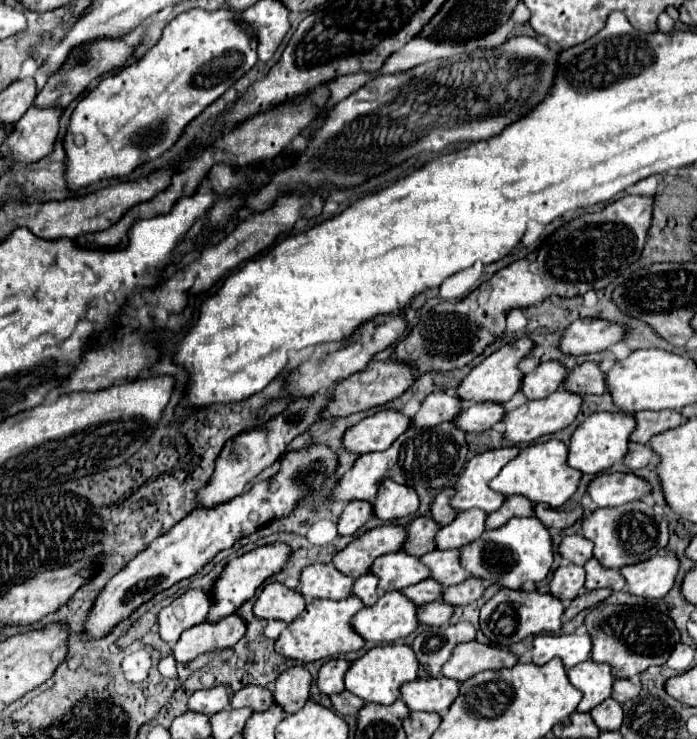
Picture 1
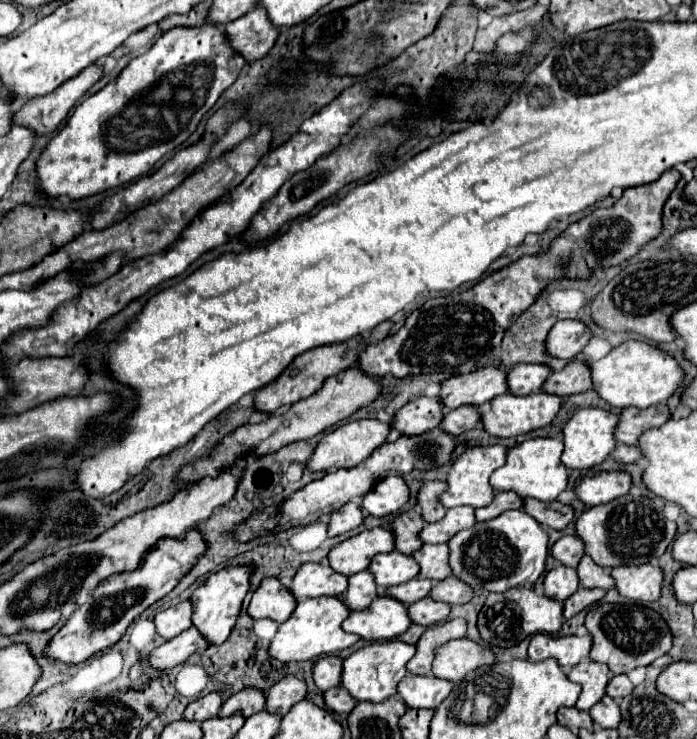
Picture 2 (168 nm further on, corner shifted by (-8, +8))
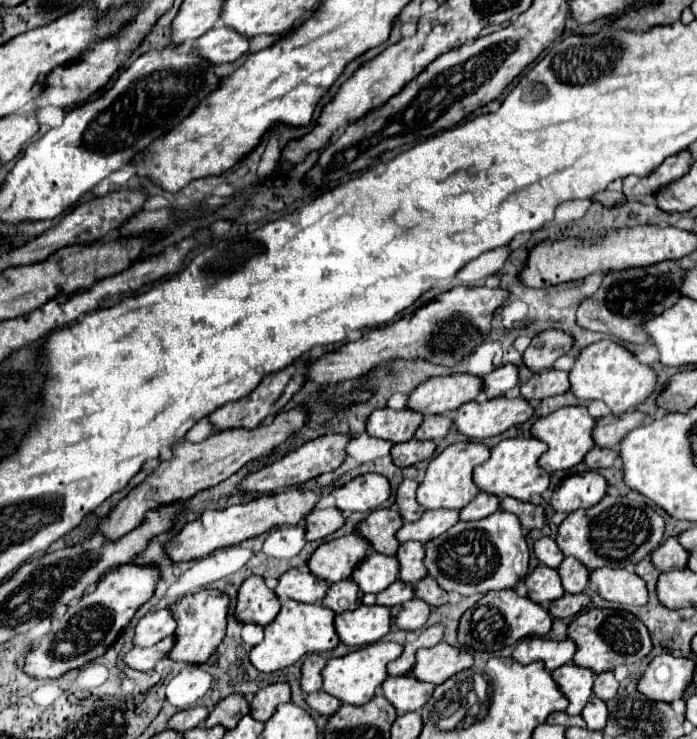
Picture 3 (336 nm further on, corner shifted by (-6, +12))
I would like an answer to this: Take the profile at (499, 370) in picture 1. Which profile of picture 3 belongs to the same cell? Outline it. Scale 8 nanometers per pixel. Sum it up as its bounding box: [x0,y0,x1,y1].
[407,374,483,416]

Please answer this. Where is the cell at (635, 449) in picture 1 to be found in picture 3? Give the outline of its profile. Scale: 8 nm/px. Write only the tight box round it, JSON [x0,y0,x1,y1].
[585,446,619,470]

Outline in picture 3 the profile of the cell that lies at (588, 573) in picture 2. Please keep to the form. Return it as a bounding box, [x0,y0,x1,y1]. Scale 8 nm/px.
[561,556,589,594]

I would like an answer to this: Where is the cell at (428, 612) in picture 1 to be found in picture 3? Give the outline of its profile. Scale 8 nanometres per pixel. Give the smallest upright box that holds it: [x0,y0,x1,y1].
[391,600,429,630]

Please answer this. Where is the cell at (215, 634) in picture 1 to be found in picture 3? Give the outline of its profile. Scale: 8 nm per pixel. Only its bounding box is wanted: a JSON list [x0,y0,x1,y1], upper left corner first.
[125,636,175,670]

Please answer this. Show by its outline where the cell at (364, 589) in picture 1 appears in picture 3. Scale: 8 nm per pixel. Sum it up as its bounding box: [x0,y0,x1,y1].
[323,578,363,612]

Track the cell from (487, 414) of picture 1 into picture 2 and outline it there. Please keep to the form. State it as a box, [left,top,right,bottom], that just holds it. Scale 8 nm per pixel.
[439,406,479,436]

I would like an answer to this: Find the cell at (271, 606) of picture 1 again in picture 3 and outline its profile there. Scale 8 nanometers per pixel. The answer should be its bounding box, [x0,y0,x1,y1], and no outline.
[235,576,281,626]

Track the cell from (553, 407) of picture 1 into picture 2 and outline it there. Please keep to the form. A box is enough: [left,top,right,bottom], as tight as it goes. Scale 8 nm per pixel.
[481,392,561,438]

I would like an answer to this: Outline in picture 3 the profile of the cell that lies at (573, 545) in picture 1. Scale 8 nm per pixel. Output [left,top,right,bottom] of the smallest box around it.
[533,538,563,568]

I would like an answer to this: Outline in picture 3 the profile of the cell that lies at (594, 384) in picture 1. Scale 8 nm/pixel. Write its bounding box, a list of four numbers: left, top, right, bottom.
[521,368,571,400]

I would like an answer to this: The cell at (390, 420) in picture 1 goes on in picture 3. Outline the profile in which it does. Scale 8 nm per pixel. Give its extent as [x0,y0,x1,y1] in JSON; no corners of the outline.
[241,432,353,492]

